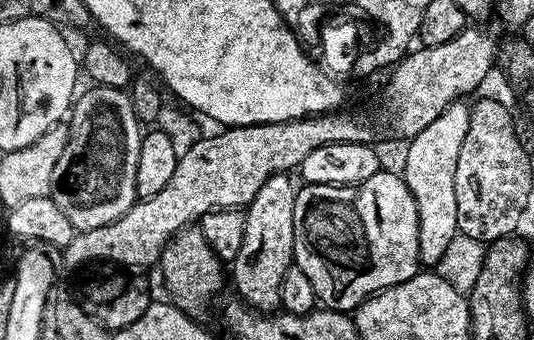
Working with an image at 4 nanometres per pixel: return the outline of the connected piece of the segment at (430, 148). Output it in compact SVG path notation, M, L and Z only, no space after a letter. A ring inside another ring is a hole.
M458 100L445 108L434 122L408 143L401 175L415 198L420 222L420 258L429 268L438 265L449 243L458 234L455 171L460 147L467 138L469 125L470 105L466 101Z

